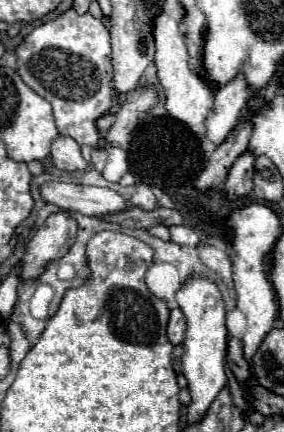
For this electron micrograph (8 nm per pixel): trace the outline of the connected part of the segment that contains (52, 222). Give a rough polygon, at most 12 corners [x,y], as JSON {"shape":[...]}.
{"shape":[[47,217],[25,251],[21,277],[39,277],[77,237],[77,221]]}

